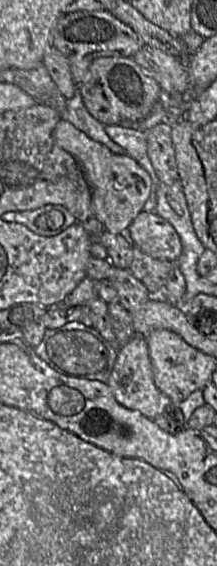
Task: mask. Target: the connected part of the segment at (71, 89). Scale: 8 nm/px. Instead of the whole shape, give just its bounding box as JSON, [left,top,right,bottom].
[43,45,78,100]

